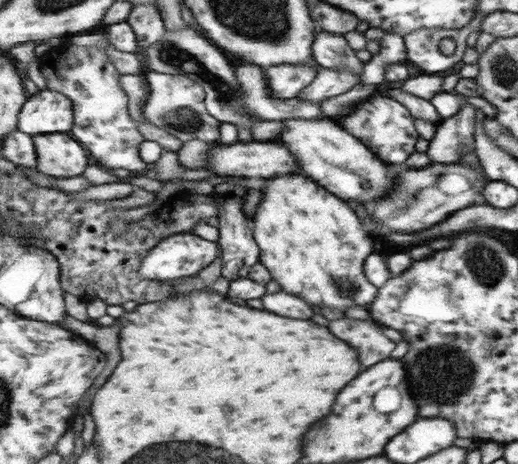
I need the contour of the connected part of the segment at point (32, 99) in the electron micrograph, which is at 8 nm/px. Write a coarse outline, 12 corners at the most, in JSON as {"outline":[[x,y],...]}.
{"outline":[[46,87],[29,96],[19,129],[71,134],[71,97]]}

